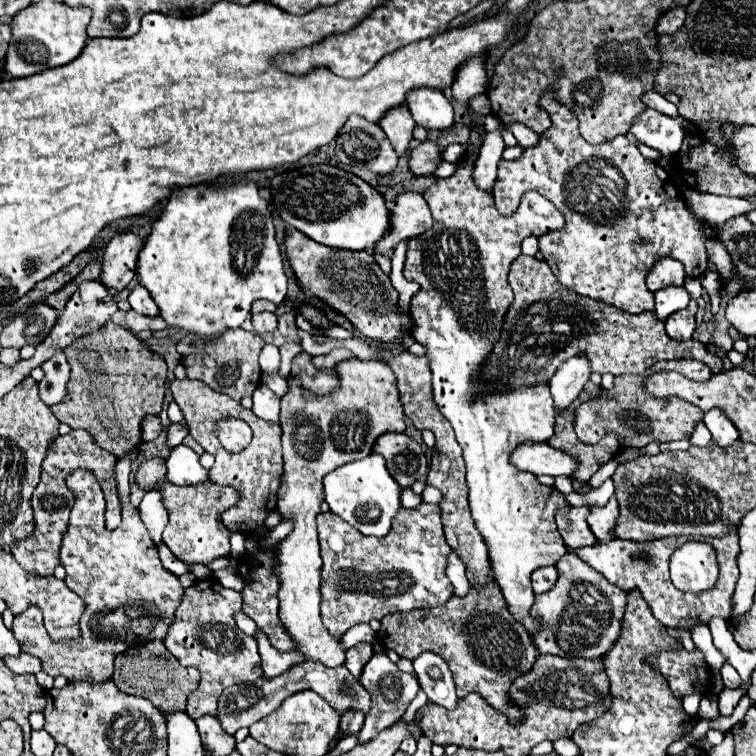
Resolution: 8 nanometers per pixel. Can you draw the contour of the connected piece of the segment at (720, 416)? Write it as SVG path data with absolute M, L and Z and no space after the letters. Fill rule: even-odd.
M710 409L704 413L704 423L712 433L712 441L716 441L720 447L728 447L738 439L736 427L732 421L728 421L728 417L724 417L724 413L720 413L720 409Z

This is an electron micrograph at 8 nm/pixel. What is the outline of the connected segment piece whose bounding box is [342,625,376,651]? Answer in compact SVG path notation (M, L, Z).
M356 625L356 627L352 627L346 635L344 635L344 639L342 639L342 649L346 651L346 649L350 649L350 647L354 647L356 643L360 643L360 641L374 641L376 639L376 633L370 629L370 625Z

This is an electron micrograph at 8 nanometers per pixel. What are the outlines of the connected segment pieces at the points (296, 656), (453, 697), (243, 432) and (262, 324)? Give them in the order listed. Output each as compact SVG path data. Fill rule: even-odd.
M256 629L256 641L258 641L258 647L260 647L264 677L276 677L276 675L288 671L290 667L306 661L304 653L298 653L298 651L282 653L278 649L272 649L268 637L264 637L264 633L260 629Z
M422 653L418 659L414 659L414 671L422 691L428 695L428 701L444 705L446 709L456 707L458 695L444 659L440 659L436 653Z
M226 417L226 419L220 419L216 423L216 437L220 439L224 449L228 449L232 453L238 453L238 451L242 451L250 445L252 429L248 427L246 421Z
M260 313L260 315L252 315L252 325L256 333L272 333L278 329L278 317L276 313Z

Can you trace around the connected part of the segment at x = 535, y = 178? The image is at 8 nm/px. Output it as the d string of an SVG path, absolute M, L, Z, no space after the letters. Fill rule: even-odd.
M546 93L540 105L552 119L550 129L542 133L536 147L524 149L518 161L500 161L492 195L496 209L504 217L510 217L518 209L520 197L526 191L538 191L564 215L564 229L550 231L538 239L544 261L558 281L578 295L638 315L652 311L654 295L646 287L646 275L660 257L680 259L688 277L700 277L708 263L706 233L700 221L686 209L670 173L656 161L644 159L636 143L626 135L602 145L586 143L578 133L578 119L564 105L556 103L552 93ZM610 165L618 171L620 179L604 177Z

